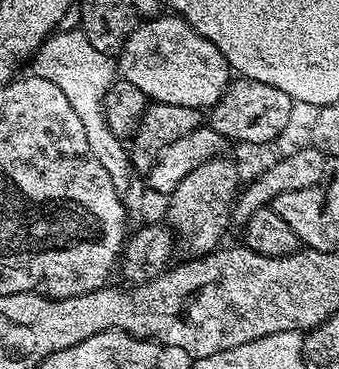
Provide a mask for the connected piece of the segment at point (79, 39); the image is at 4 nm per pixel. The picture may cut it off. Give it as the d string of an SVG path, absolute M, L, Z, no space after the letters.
M81 29L75 31L55 30L53 35L38 47L38 52L34 54L32 60L33 74L44 77L52 81L52 85L57 85L63 92L64 97L78 110L80 121L88 125L98 123L98 127L91 126L88 130L88 145L92 145L92 153L96 153L96 161L108 169L108 177L112 177L112 185L116 185L119 193L123 193L129 187L132 178L132 168L130 165L130 153L127 144L113 135L105 125L106 112L101 106L98 107L90 99L80 99L78 91L94 91L98 87L98 71L106 71L112 67L111 56L100 53L100 49L92 46L92 41Z

